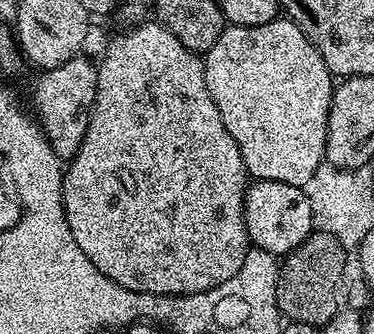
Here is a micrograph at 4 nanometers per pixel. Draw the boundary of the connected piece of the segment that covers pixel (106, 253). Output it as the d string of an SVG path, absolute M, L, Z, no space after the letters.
M138 22L126 27L109 44L105 57L99 60L97 70L97 103L89 114L89 125L85 131L79 150L68 161L61 181L61 201L67 218L67 226L71 226L71 238L87 258L99 270L99 274L107 274L111 282L119 282L127 290L146 292L156 296L186 296L199 294L227 282L227 278L235 278L243 266L251 241L245 229L245 189L247 173L245 163L239 154L239 146L235 146L235 138L227 134L227 126L223 126L223 118L219 118L219 110L209 97L205 81L205 66L198 53L187 50L171 30L156 22Z

